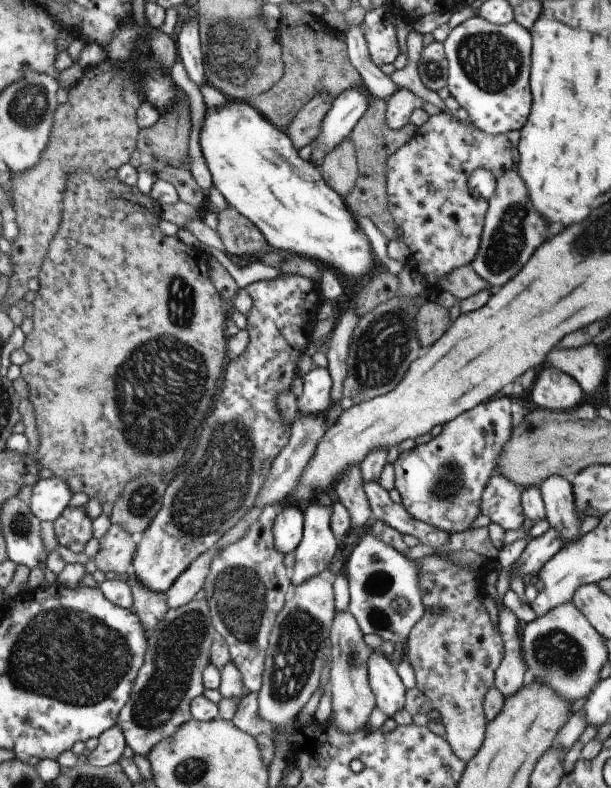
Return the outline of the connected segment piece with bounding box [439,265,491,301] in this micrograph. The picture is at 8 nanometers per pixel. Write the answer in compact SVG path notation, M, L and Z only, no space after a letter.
M470 265L451 270L451 273L447 274L446 278L439 282L439 287L460 301L481 290L487 290L491 295L491 286L485 280L481 280Z

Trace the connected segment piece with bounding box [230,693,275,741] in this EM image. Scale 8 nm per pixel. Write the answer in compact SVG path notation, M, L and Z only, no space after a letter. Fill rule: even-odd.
M248 693L243 695L237 702L233 719L230 721L235 728L249 734L257 736L257 734L265 734L269 736L271 741L275 740L275 726L271 726L269 722L262 721L257 717L257 693Z

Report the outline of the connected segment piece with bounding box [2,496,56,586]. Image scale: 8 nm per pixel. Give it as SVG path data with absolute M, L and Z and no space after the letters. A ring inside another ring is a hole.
M19 496L12 498L4 506L2 522L9 559L29 569L41 569L45 586L56 583L56 575L47 567L41 568L50 552L43 542L42 521L31 512L30 504Z

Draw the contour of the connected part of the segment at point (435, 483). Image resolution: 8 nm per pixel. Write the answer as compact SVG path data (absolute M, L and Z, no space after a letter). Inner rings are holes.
M507 396L477 404L475 408L459 414L451 422L441 426L441 432L425 444L417 444L411 450L399 454L393 462L394 488L401 497L401 506L415 520L419 520L432 528L441 531L467 531L471 524L479 518L480 497L485 489L491 472L496 467L497 458L501 454L503 444L511 436L511 410L514 404Z

